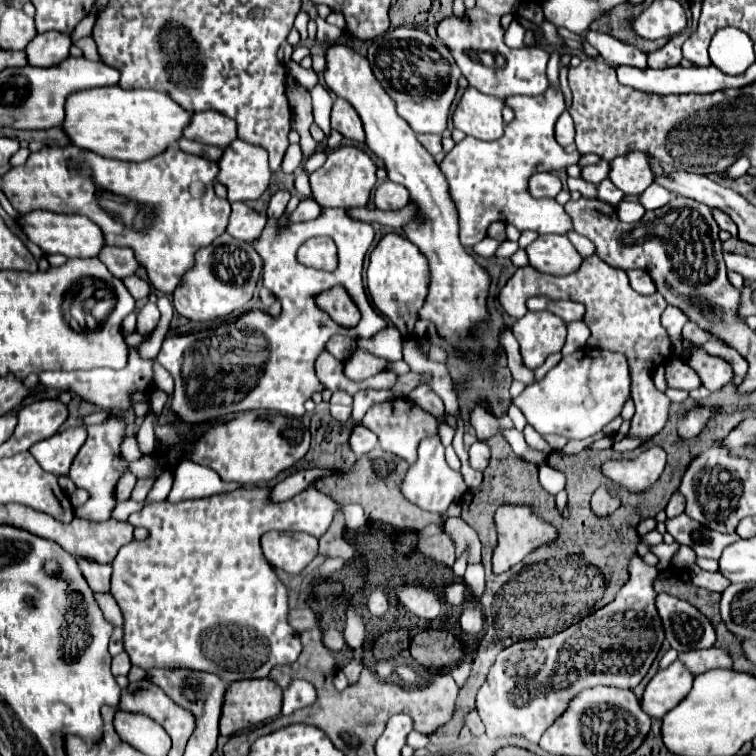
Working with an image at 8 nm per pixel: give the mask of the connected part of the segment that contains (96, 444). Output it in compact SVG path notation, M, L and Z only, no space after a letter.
M110 415L104 423L100 425L90 425L88 427L88 439L82 445L80 453L76 455L72 467L70 467L70 479L74 481L76 487L86 489L90 493L90 501L92 506L82 506L74 510L75 517L88 519L91 521L104 521L110 519L112 509L116 507L116 483L124 473L134 473L136 477L149 477L154 469L158 469L158 464L154 459L154 453L146 454L142 459L135 462L126 461L120 455L120 445L126 439L126 419L118 417L118 415Z

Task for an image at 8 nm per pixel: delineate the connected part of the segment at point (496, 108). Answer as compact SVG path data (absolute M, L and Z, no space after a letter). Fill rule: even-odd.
M468 87L452 113L452 121L456 129L476 139L500 139L504 133L502 109L504 101L480 95L480 91Z

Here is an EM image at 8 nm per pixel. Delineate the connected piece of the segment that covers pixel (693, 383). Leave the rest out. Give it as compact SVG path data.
M670 359L666 363L666 385L672 389L692 391L700 387L700 379L696 379L696 373L690 367L684 367L678 359Z

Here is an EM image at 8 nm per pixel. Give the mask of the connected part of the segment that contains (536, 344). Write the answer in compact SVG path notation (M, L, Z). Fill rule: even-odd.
M550 311L526 313L512 325L520 343L522 363L528 369L540 367L548 355L558 353L566 341L566 323Z

